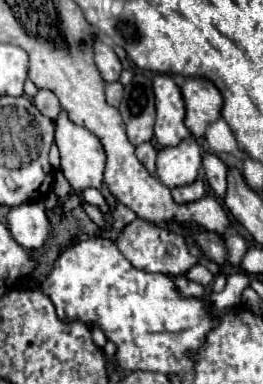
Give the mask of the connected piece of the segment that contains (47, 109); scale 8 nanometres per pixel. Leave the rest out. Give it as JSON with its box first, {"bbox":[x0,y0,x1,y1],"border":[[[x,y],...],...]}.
{"bbox":[33,90,61,120],"border":[[[39,90],[37,96],[33,98],[33,104],[35,104],[45,116],[49,116],[51,120],[55,120],[57,114],[61,112],[61,104],[59,104],[57,96],[55,96],[53,92],[49,92],[49,90]]]}

